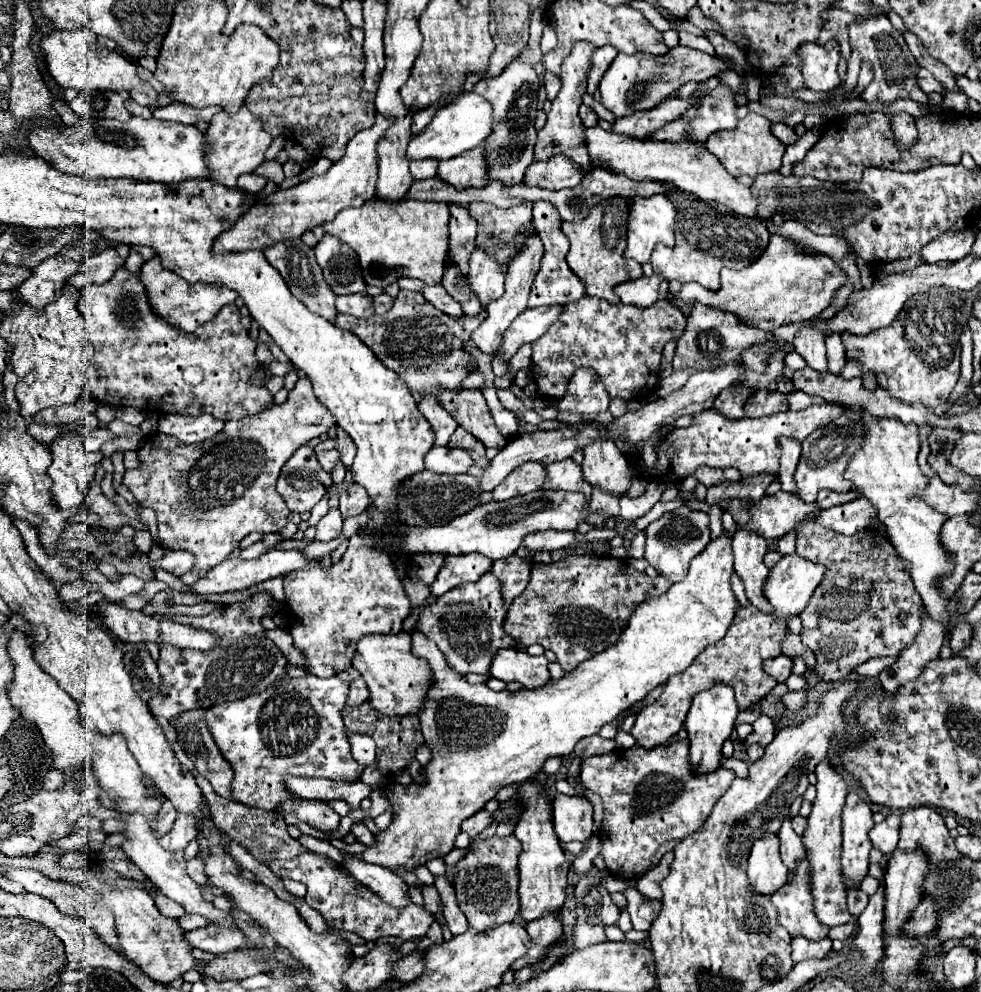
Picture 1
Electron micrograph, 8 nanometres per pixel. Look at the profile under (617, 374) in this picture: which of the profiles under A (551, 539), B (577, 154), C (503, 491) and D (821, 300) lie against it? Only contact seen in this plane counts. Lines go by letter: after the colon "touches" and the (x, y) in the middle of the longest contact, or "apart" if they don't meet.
A: apart
B: apart
C: apart
D: touches (676, 307)

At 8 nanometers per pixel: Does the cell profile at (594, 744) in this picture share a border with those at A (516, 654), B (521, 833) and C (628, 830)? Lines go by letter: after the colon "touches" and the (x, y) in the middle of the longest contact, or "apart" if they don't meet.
A: apart
B: apart
C: touches (597, 754)

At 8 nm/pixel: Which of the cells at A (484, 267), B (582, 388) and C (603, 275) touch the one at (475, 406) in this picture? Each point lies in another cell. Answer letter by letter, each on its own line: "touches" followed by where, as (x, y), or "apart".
A: apart
B: apart
C: apart

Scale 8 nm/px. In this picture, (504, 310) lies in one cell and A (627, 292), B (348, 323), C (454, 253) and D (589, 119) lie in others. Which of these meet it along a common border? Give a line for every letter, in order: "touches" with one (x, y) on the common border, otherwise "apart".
A: apart
B: touches (480, 323)
C: apart
D: apart

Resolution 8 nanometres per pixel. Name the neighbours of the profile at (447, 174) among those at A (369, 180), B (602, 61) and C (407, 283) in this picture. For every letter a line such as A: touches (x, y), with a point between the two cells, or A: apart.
A: apart
B: apart
C: apart

